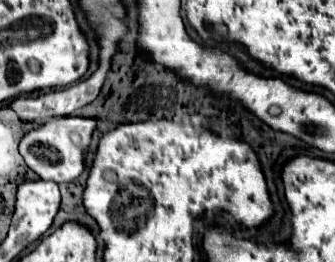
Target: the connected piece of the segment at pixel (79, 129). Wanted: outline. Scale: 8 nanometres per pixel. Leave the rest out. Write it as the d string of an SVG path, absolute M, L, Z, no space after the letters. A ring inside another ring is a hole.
M54 117L40 127L28 131L20 141L20 155L26 165L42 179L56 183L72 183L86 169L86 151L92 141L92 131L96 127L94 119L86 117Z

